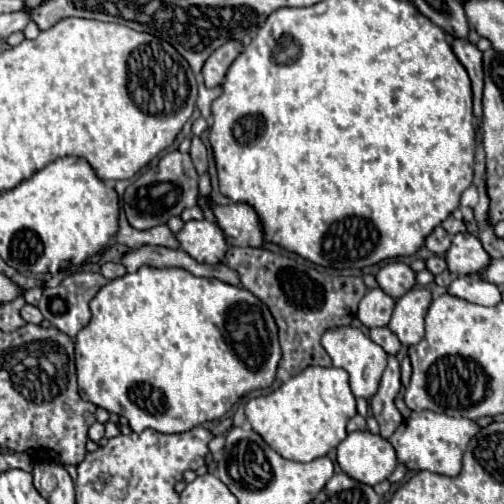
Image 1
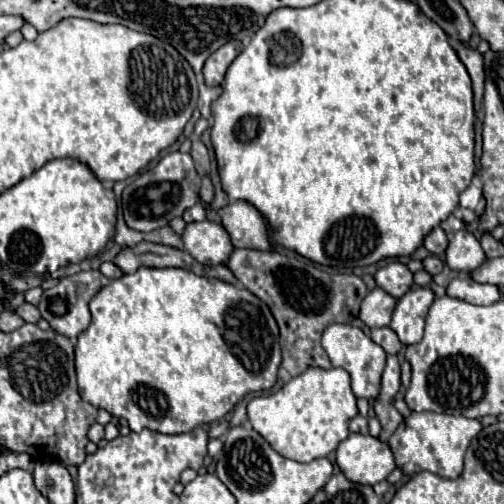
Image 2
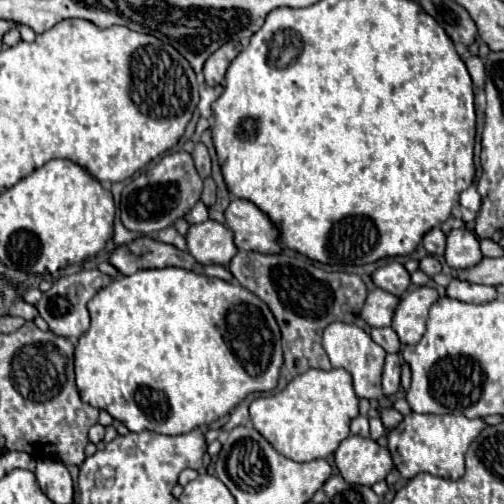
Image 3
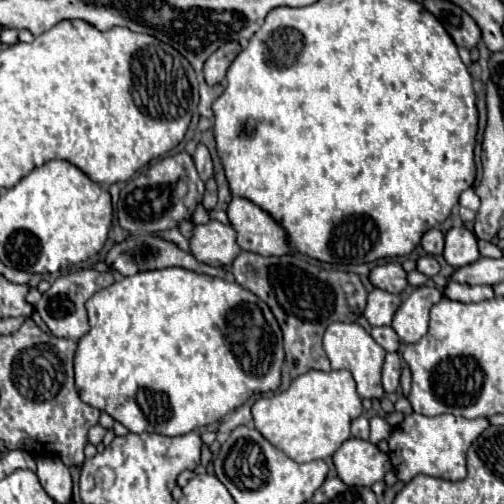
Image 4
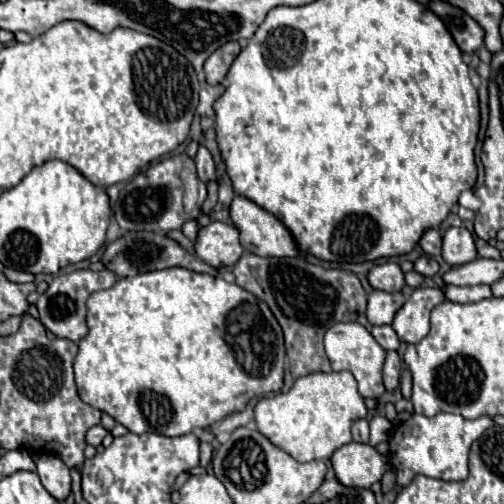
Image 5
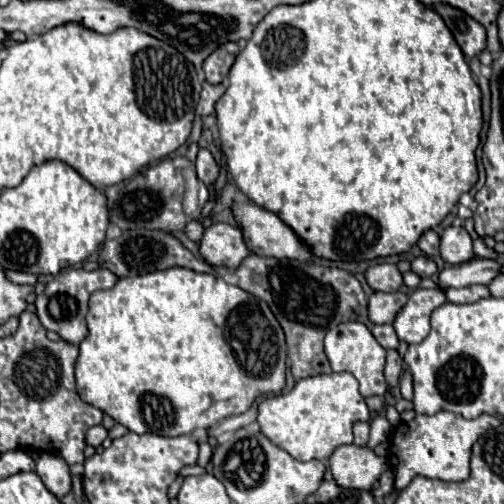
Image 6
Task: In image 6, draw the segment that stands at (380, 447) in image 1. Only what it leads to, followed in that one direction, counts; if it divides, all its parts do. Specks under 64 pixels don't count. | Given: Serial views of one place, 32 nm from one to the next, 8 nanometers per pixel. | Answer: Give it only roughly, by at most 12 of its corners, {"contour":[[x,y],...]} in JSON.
{"contour":[[336,448],[328,464],[342,488],[370,490],[388,468],[374,450]]}

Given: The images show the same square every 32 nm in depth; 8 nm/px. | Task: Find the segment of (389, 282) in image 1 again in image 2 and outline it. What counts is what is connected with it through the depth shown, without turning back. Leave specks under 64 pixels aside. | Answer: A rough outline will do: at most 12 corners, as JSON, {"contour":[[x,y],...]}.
{"contour":[[390,262],[374,274],[376,284],[394,298],[414,284],[402,262]]}

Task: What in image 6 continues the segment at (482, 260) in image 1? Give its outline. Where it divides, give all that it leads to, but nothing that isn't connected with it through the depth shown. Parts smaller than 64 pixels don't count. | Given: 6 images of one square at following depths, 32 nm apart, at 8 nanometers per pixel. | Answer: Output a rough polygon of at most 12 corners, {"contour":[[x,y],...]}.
{"contour":[[464,226],[444,228],[440,256],[448,264],[474,258]]}

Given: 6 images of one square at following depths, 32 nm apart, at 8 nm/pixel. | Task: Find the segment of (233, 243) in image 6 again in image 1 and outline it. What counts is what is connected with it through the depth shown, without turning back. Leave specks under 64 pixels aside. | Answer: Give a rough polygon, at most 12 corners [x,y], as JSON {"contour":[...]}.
{"contour":[[184,222],[180,248],[196,262],[218,264],[228,242],[214,222]]}

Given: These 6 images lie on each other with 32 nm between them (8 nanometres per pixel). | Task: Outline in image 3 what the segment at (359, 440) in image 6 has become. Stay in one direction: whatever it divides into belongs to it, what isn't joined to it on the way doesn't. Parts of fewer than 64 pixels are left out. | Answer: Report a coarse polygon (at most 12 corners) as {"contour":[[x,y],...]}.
{"contour":[[356,416],[350,432],[368,436],[368,418]]}

